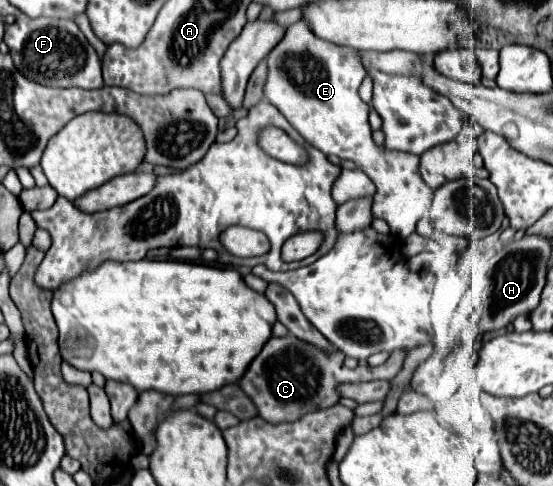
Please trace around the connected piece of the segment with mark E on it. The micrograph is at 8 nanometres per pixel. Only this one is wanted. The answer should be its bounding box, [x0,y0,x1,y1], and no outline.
[264,21,434,239]

